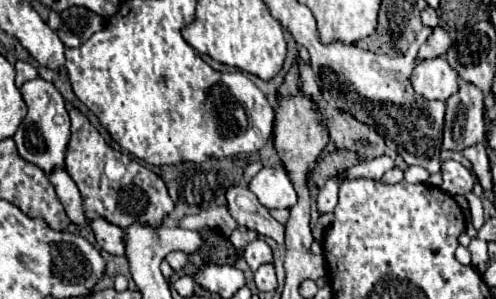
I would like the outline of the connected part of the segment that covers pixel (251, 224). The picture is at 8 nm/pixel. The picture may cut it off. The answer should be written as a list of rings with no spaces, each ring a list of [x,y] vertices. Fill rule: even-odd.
[[[234,185],[226,191],[226,207],[238,225],[256,231],[262,237],[270,237],[276,243],[284,243],[284,225],[280,225],[274,217],[270,217],[268,209],[264,209],[256,195],[246,185]],[[238,197],[248,197],[250,203],[238,203]]]

